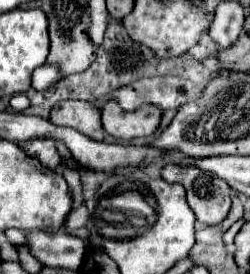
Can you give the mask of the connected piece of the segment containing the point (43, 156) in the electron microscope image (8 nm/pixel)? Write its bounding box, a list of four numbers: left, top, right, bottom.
[24,139,62,169]

